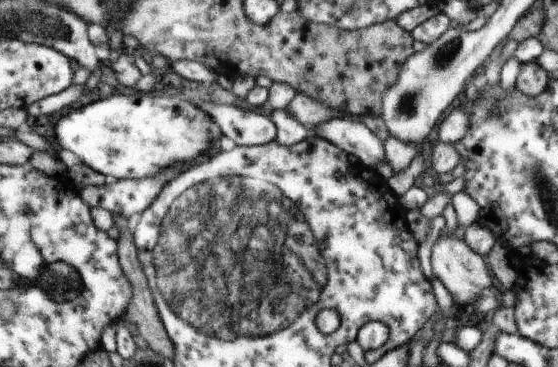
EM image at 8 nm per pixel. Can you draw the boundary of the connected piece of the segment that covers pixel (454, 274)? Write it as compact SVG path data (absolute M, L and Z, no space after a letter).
M445 231L430 249L430 265L434 278L450 293L454 305L468 305L468 301L472 299L476 301L476 295L480 293L480 289L484 287L488 289L492 283L486 263L478 252L474 252L463 239L457 239L454 235L446 235Z

